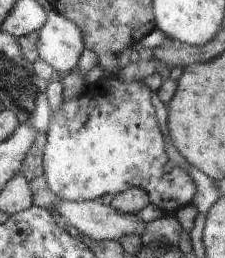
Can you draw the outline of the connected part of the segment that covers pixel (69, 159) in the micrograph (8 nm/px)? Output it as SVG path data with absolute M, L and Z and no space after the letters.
M113 79L113 86L110 92L106 90L106 95L84 92L80 98L63 100L62 106L52 114L43 150L44 175L48 188L57 198L68 201L93 201L104 194L118 195L130 188L142 188L152 205L165 214L176 214L192 202L196 184L183 168L178 166L170 172L166 168L168 158L164 152L163 132L160 132L154 116L150 88L142 84L142 81L119 83L116 79Z

